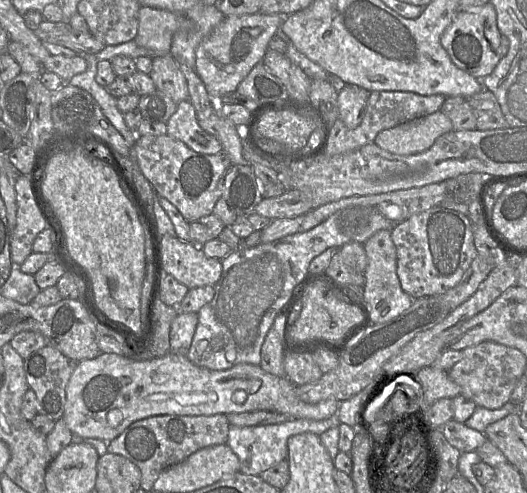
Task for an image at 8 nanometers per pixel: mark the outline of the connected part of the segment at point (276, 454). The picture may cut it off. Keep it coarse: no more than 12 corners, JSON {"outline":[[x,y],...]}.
{"outline":[[324,420],[230,425],[226,444],[239,472],[260,476],[288,458],[290,437],[339,427]]}

